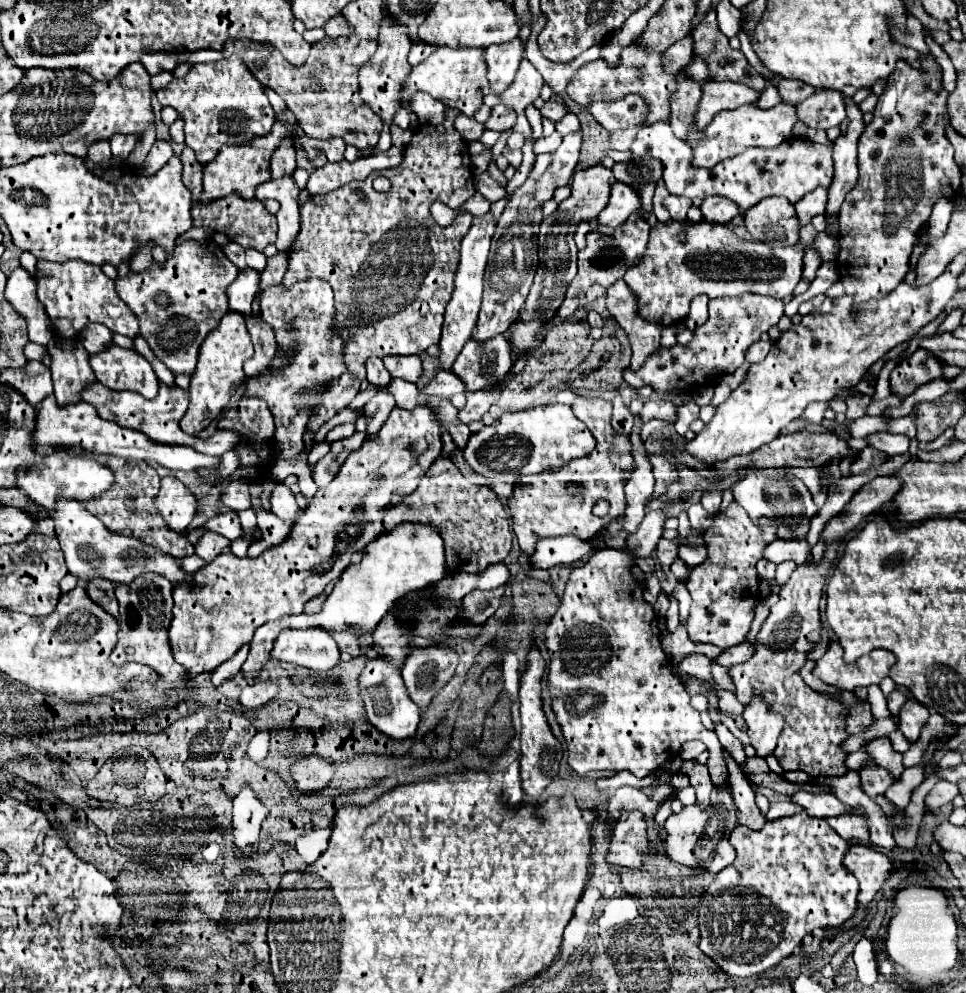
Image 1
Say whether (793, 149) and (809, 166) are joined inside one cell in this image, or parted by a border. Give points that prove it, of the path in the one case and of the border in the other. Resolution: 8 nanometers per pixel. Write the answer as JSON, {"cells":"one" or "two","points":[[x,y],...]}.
{"cells":"one","points":[[802,158]]}

